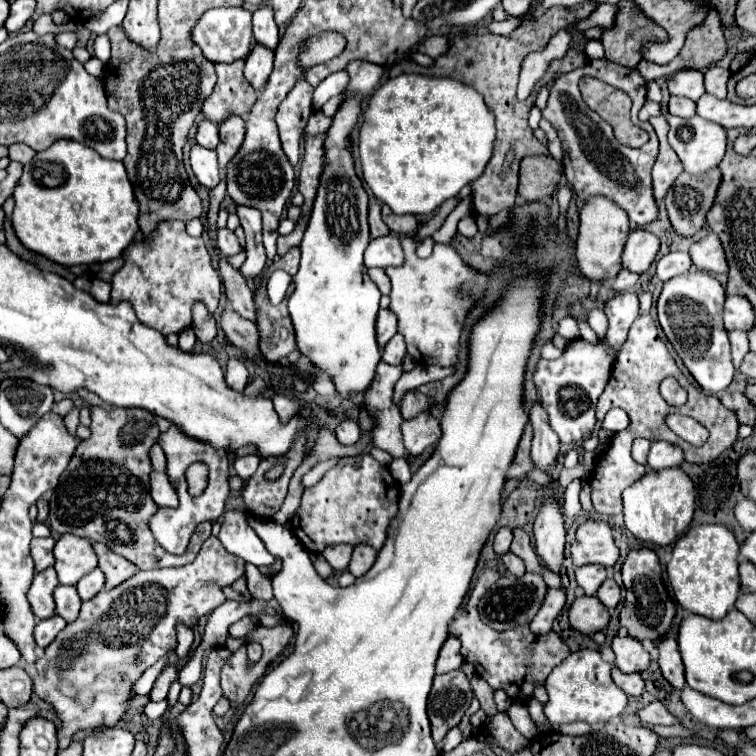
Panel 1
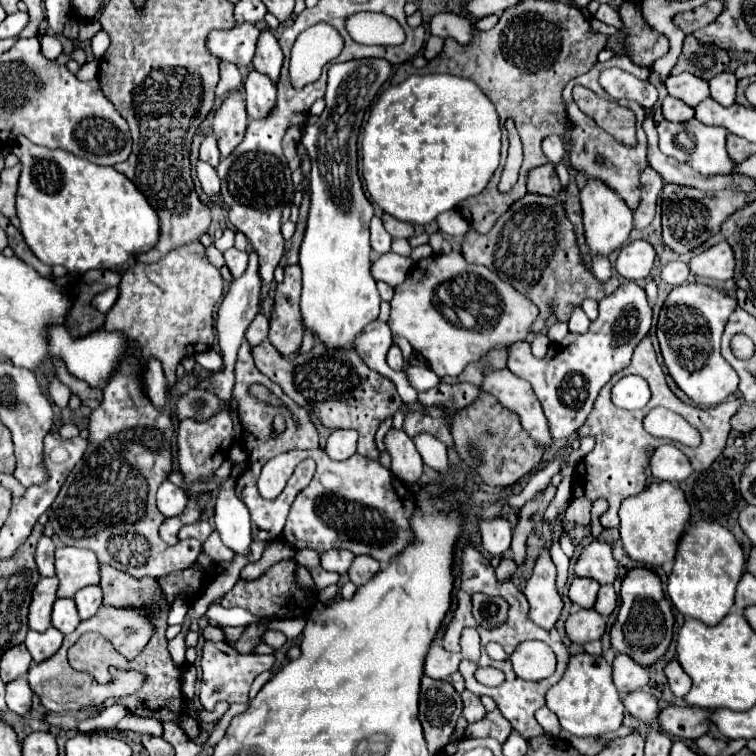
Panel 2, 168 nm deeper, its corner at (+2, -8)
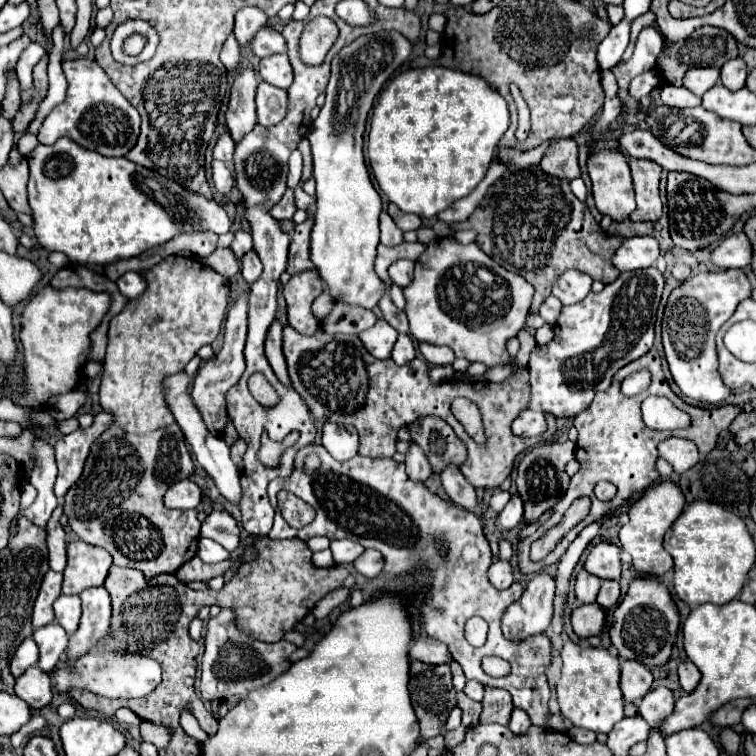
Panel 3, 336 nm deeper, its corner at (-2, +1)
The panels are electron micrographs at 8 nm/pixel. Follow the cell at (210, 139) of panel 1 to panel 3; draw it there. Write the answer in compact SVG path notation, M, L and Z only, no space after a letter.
M222 133L218 137L218 141L216 141L216 147L214 147L214 159L224 161L224 163L230 163L232 153L234 153L234 141L230 139L228 133Z

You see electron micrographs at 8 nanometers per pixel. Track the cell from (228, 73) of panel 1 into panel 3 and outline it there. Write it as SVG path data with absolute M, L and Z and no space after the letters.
M230 35L230 37L226 39L226 43L224 43L224 47L222 47L222 53L220 53L220 59L222 59L222 63L224 63L224 67L226 67L228 71L234 71L234 69L240 67L242 55L240 55L240 45L238 45L238 41L236 41L234 35Z

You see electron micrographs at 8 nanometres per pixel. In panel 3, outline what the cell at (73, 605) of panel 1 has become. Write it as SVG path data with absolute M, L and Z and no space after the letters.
M60 595L54 603L56 623L62 625L68 633L74 633L80 623L80 597L78 595Z

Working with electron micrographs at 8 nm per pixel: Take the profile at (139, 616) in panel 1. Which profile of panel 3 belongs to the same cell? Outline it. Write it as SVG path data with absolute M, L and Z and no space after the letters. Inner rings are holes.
M108 631L92 647L92 651L86 651L82 657L78 657L78 661L68 663L66 659L62 659L50 677L58 693L68 693L72 689L90 689L92 693L104 697L142 697L148 695L160 683L160 665L158 661L140 653L138 649L130 649L126 641L116 639L112 631ZM142 667L144 667L144 677L140 677Z

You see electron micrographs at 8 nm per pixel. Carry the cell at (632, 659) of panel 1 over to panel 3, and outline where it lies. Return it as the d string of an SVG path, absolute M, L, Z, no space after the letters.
M622 659L620 671L620 689L628 703L636 703L642 695L646 695L646 691L650 691L654 677L646 665Z

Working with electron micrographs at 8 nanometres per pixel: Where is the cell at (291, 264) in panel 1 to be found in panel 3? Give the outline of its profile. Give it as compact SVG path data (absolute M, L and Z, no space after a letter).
M300 271L292 275L284 285L284 299L288 305L288 325L302 335L314 335L318 321L314 319L310 305L322 293L324 283L316 271Z

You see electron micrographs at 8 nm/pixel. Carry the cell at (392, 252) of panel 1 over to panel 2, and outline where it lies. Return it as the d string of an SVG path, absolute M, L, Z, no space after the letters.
M388 252L388 254L382 254L372 264L372 276L376 280L382 280L382 282L386 282L388 286L394 288L394 286L398 286L398 284L402 284L406 280L406 276L410 272L410 266L412 266L410 258Z

